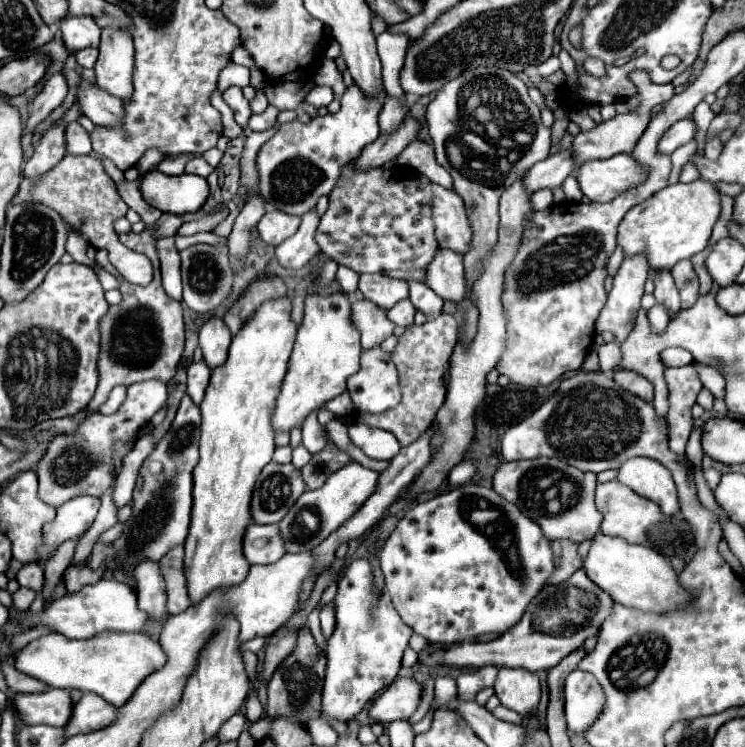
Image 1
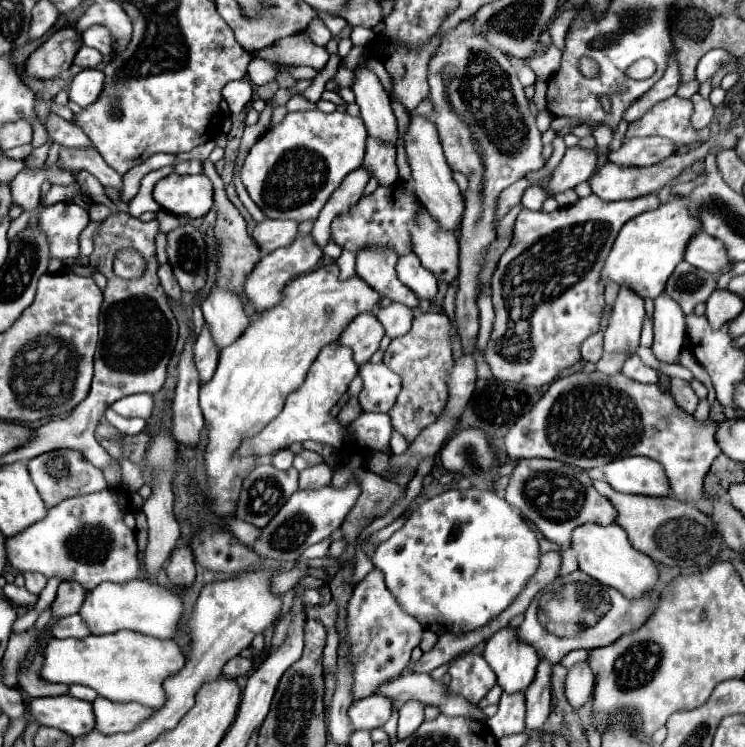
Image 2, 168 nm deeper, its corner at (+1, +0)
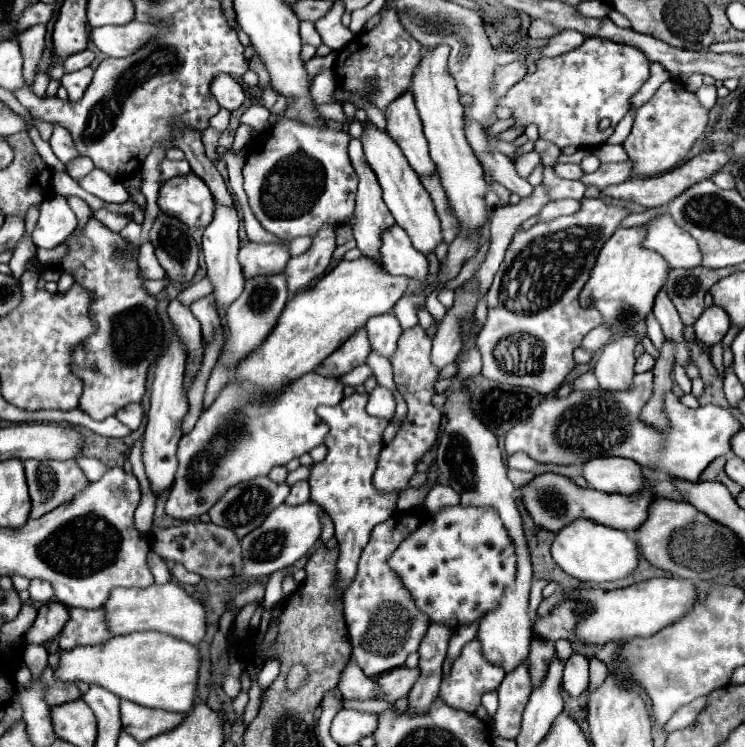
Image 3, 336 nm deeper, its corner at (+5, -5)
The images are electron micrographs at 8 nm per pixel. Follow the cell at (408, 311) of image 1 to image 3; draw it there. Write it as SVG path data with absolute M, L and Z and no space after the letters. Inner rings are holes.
M380 314L366 322L370 344L382 356L390 356L396 350L396 342L402 336L402 326L394 314Z

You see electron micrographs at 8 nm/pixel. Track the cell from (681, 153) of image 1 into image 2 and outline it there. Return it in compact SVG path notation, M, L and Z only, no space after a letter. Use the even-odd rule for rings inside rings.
M700 93L692 95L692 103L694 103L692 123L696 129L702 129L704 123L710 123L710 119L714 115L714 105L710 103L710 99L704 99Z

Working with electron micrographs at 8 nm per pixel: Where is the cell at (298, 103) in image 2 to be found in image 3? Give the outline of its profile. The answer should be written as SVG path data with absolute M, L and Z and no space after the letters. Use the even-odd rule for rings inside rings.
M333 102L329 104L317 105L316 110L325 119L333 119L337 122L347 124L349 123L349 120L343 112L343 107L341 112L341 107L342 105L340 103Z

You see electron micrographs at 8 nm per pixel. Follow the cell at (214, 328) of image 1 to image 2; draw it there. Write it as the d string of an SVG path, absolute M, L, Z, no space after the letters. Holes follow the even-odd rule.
M214 285L208 297L202 301L202 311L220 349L232 345L252 323L252 317L246 315L240 297L236 297L234 291L218 285Z

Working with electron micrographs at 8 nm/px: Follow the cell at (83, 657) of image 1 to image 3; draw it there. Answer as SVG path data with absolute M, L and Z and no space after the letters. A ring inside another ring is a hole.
M136 632L128 636L114 636L98 646L80 646L72 650L58 650L60 662L54 678L60 682L86 682L108 688L118 698L136 702L146 708L162 708L168 712L188 712L194 702L198 678L198 650L172 636L160 632Z

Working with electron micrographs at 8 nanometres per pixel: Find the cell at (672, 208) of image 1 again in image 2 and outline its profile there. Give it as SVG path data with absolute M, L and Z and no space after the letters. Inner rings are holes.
M672 197L668 203L660 205L654 211L646 211L634 219L630 219L618 233L614 247L604 263L602 283L610 281L618 285L630 287L642 299L656 299L672 275L674 267L684 259L684 249L688 239L700 231L700 223L690 217L684 199Z

